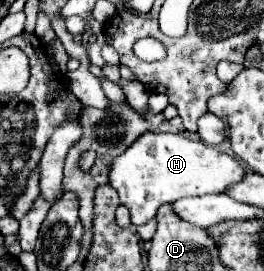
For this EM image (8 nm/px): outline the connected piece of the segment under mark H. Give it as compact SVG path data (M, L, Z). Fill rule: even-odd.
M153 131L143 133L109 165L109 185L119 193L120 203L129 210L131 224L135 227L153 219L165 203L173 203L187 195L223 193L227 185L239 181L243 175L243 167L233 157L203 141Z

